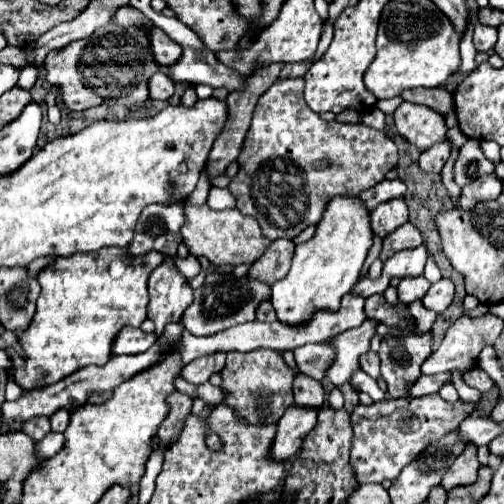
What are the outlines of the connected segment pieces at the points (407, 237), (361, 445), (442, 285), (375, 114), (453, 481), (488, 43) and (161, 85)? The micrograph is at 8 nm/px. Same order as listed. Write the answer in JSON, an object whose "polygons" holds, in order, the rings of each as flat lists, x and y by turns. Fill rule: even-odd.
{"polygons":[[[405,223,399,229,395,229,389,237,383,239,383,251,379,255,379,259,387,261,389,257,393,257,395,253,403,251,403,249,413,249,419,247,423,243,421,231,413,225,413,223]],[[435,395,415,397,415,399,391,399,377,401,371,405,355,405,351,413,353,427,353,449,351,465,357,473,357,479,363,483,381,483,383,479,395,479,401,469,411,463,425,447,433,441,439,441,447,433,455,431,457,425,471,413,469,405,461,401,449,403]],[[439,279,437,283,433,283,427,291,427,295,423,297,423,305,427,309,433,309,435,313,443,313,455,295,455,285,451,279]],[[371,108,364,114,362,122,373,129,382,131,385,128,385,114,378,108]],[[467,443,465,449,463,449,463,453,455,459,455,463,445,473,441,485,445,489,457,487,457,485,471,485,477,479,477,469,479,469,477,447,473,443]],[[477,23,475,25,473,43,475,43,477,51,489,51,489,49,493,49,493,45,497,43,497,29,495,27,485,27,485,25]],[[157,71,149,79,149,85,147,87,149,87,149,97,151,99,165,101,165,99,169,99,173,95,173,81,165,73,161,73,161,71]]]}

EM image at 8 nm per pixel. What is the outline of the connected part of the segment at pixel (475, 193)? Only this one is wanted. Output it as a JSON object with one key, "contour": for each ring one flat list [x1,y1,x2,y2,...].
{"contour":[[495,173,483,175,477,177,477,181,463,187,459,205,461,209,473,209,481,201,491,201,493,197,499,197,499,193,501,193,501,179,497,179]]}

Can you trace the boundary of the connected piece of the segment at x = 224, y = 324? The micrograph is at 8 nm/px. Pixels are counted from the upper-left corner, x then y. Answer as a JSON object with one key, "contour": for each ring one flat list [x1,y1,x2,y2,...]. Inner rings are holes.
{"contour":[[213,271,205,277,205,283,195,289,195,299,183,313,183,325,193,335,215,335,223,329,235,327,239,323,247,323,255,319,255,309,259,303,269,297,269,287,249,279,247,275,235,277,233,273,221,273]]}

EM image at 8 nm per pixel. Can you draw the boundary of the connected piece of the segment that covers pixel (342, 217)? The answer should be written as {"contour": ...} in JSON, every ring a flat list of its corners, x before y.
{"contour":[[359,195,333,197,325,207,321,221,317,223,315,235,295,247,293,265,281,281,273,285,271,301,277,311,277,319,283,323,305,323,317,309,339,307,339,301,357,283,359,271,373,245,373,231,369,225,369,209,363,205]]}

